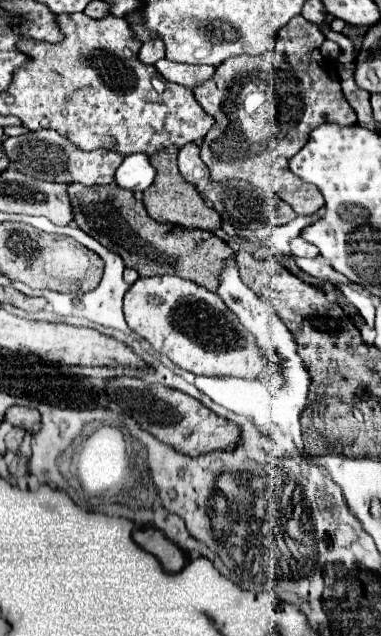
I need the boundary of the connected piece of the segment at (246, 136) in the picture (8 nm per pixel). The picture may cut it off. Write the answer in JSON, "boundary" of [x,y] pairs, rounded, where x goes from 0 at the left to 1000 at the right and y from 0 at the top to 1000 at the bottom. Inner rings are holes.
{"boundary":[[[774,25],[732,47],[701,85],[591,94],[570,104],[564,123],[512,138],[517,160],[564,186],[564,198],[528,226],[528,252],[549,264],[554,286],[654,286],[701,305],[732,308],[785,340],[816,340],[848,327],[837,299],[753,267],[759,248],[801,230],[806,211],[832,198],[858,192],[890,198],[937,195],[937,179],[900,151],[879,101],[837,85],[848,63],[853,57],[822,35]],[[659,142],[696,145],[701,157],[675,176],[648,179],[638,157]]]}

